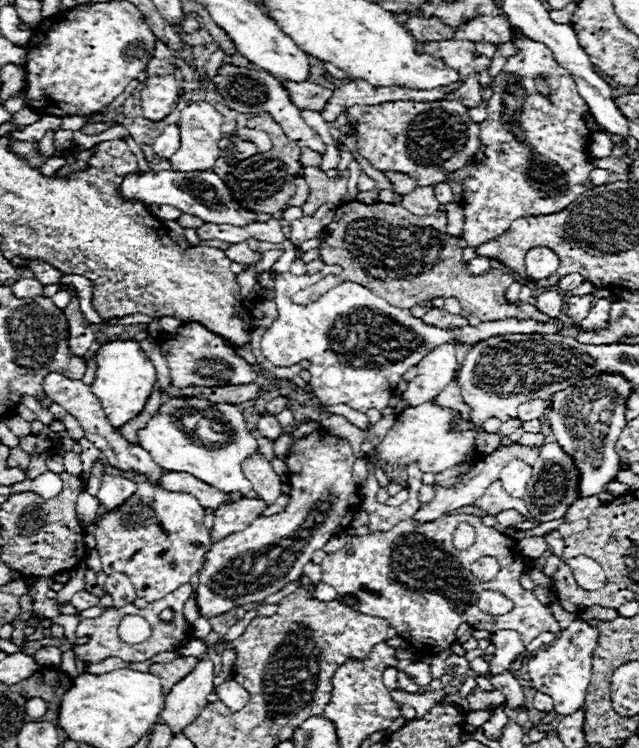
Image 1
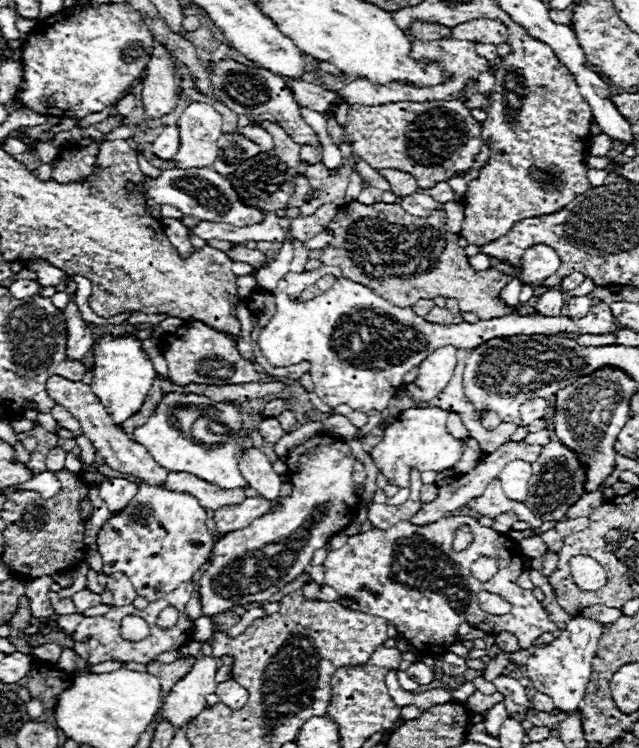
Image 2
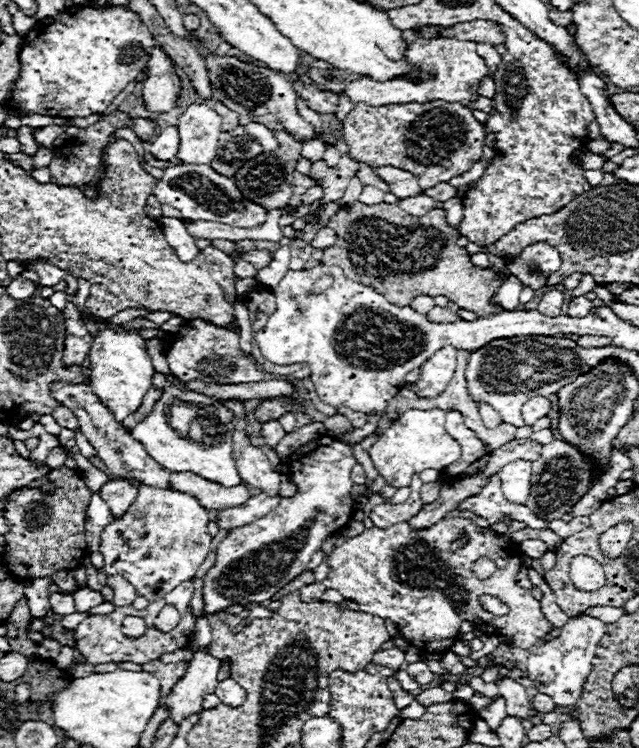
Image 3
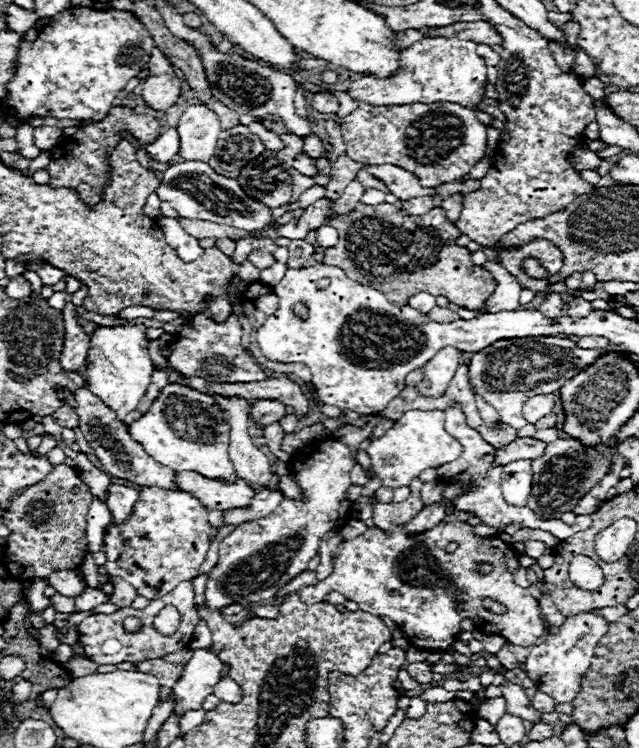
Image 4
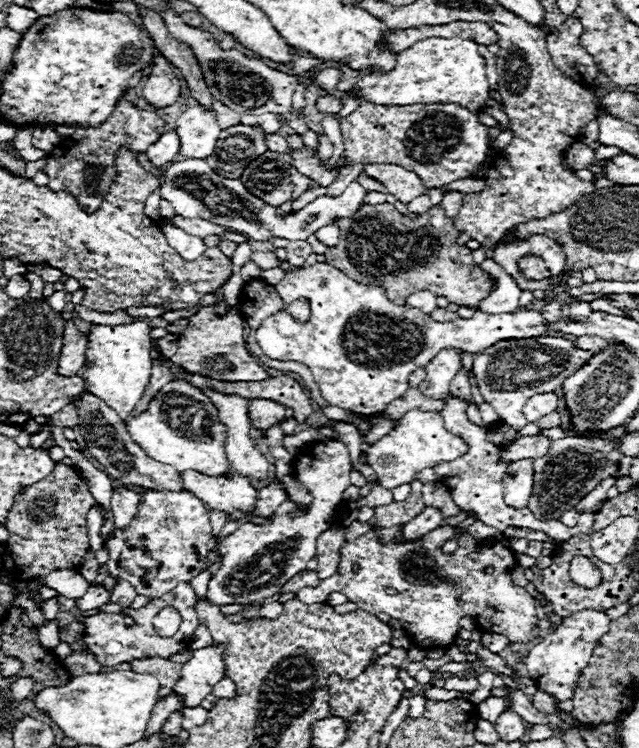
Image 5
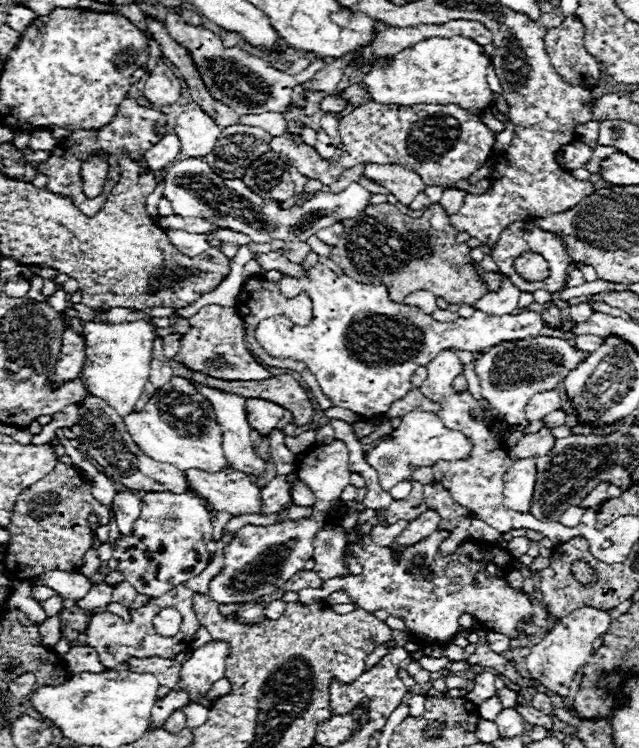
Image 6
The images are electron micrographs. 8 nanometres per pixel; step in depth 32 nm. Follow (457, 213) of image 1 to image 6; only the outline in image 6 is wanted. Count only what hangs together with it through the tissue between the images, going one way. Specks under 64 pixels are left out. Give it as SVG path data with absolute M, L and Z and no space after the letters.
M446 188L444 194L442 194L442 200L440 200L440 206L446 210L448 216L452 216L452 214L456 214L462 208L464 196L466 196L466 192L462 192L462 190Z

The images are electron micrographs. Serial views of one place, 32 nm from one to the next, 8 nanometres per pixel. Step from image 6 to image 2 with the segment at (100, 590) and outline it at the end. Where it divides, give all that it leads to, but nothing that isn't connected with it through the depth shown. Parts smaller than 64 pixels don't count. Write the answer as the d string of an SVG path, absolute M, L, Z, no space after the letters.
M80 590L80 592L76 592L72 596L72 602L74 602L74 606L76 606L78 612L84 612L84 610L88 610L92 606L98 606L100 604L100 596L94 594L94 592L90 592L90 590Z

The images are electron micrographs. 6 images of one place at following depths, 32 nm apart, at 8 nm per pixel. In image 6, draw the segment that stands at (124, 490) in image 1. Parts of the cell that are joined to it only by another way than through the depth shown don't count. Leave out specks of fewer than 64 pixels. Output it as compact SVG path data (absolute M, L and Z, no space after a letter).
M126 490L126 492L116 492L112 500L116 524L120 532L132 532L132 522L140 516L140 498Z

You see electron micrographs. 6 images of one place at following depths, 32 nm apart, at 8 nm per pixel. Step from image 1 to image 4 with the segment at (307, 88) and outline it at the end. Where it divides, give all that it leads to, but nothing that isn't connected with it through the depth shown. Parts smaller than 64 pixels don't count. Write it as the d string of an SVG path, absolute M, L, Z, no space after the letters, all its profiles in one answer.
M316 92L312 96L312 108L322 114L336 114L338 112L338 100L332 92Z

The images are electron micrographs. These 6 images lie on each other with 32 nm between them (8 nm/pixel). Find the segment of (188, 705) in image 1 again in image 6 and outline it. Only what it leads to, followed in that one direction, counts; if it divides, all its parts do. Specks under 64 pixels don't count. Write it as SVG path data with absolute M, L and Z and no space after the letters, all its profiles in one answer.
M210 642L202 648L196 648L192 656L182 664L176 690L186 690L190 694L190 704L198 704L212 688L212 684L224 678L226 656L226 642Z

